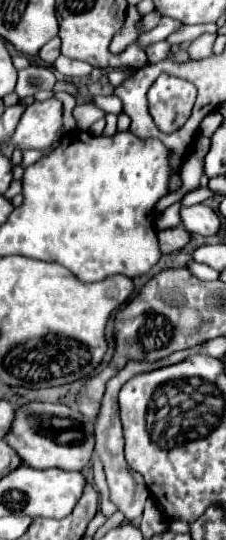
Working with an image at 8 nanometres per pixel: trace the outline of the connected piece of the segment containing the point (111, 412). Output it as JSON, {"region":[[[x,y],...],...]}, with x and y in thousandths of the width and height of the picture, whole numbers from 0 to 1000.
{"region":[[[566,667],[566,674],[504,696],[478,704],[469,711],[469,726],[460,737],[442,744],[442,763],[416,778],[416,811],[425,811],[425,826],[416,837],[434,841],[451,863],[460,863],[460,878],[469,878],[469,893],[487,904],[487,930],[558,956],[558,963],[611,963],[611,956],[628,956],[628,941],[646,922],[664,919],[628,881],[593,878],[593,870],[558,859],[549,852],[549,807],[540,807],[540,785],[531,785],[531,770],[522,770],[522,726],[540,719],[540,711],[558,704],[575,704],[593,693],[628,689],[628,685],[664,685],[690,678],[717,678],[726,667],[690,667],[690,670],[619,670],[619,667]]]}

